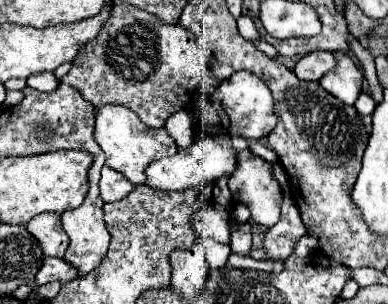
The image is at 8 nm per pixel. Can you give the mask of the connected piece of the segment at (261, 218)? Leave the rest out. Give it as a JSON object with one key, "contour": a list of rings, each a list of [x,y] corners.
{"contour":[[[249,148],[239,152],[239,162],[237,162],[237,170],[231,174],[229,178],[229,190],[233,194],[233,204],[247,204],[247,208],[251,210],[251,216],[257,224],[263,224],[267,228],[271,228],[277,220],[279,220],[279,210],[281,210],[281,200],[283,200],[283,192],[281,186],[277,184],[275,176],[273,176],[273,166],[263,160],[261,156],[253,154]]]}

